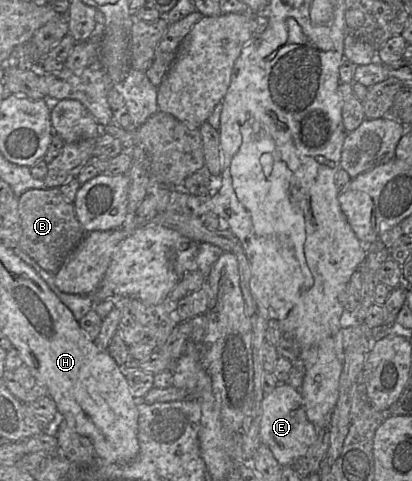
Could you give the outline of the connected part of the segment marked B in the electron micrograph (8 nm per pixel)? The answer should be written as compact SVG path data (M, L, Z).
M59 188L30 189L18 197L22 236L18 247L44 270L55 274L86 232L81 227L73 203L65 200Z

